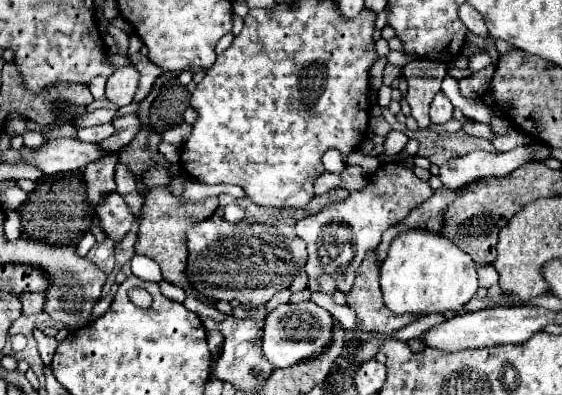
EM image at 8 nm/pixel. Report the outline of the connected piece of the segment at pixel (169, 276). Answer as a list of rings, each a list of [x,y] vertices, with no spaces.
[[[152,187],[144,193],[144,203],[140,209],[140,217],[138,217],[138,237],[136,237],[136,255],[148,255],[152,257],[160,269],[166,281],[180,285],[180,287],[188,287],[188,279],[184,277],[184,263],[186,263],[186,231],[194,221],[200,219],[208,219],[218,207],[218,199],[210,197],[198,203],[190,203],[184,201],[182,197],[172,195],[172,191],[168,187]]]

